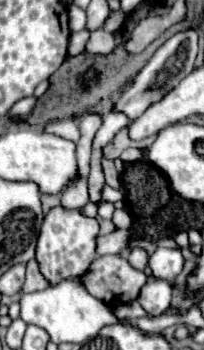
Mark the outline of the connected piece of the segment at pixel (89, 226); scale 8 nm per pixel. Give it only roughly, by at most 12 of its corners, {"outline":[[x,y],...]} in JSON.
{"outline":[[56,206],[36,246],[58,284],[96,258],[98,222]]}

